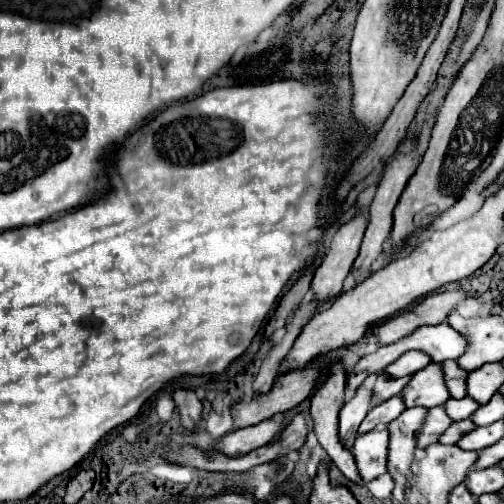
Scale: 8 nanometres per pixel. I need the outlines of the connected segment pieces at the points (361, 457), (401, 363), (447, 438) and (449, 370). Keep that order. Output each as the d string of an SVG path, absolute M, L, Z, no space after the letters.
M374 429L370 433L358 435L352 453L356 457L356 465L364 483L380 477L386 473L388 461L388 429Z
M408 351L400 359L396 359L396 363L390 363L386 367L386 373L392 377L414 375L416 371L424 369L428 363L432 363L432 359L428 359L428 355L424 355L424 351Z
M472 419L456 421L456 423L452 423L452 425L446 429L446 433L440 437L440 443L444 443L444 445L456 445L466 433L470 433L470 431L474 431L474 429L476 429L476 425L472 423Z
M444 361L444 373L446 373L446 387L454 399L466 397L466 379L468 371L464 371L456 361Z

